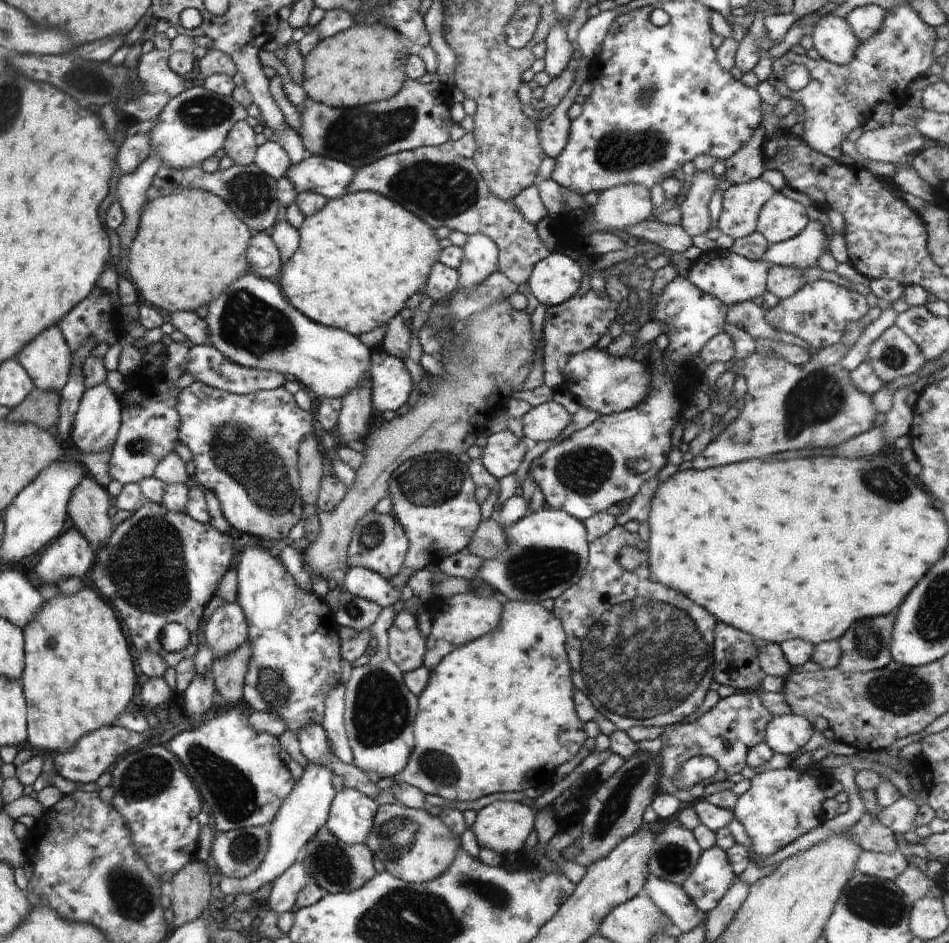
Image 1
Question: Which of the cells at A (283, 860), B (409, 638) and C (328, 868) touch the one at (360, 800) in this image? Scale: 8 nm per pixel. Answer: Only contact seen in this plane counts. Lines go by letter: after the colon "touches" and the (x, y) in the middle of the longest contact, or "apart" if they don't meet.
A: touches (329, 807)
B: apart
C: touches (344, 841)

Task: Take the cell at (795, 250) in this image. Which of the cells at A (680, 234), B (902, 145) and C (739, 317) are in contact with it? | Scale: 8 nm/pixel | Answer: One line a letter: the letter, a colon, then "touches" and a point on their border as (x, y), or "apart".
A: apart
B: apart
C: apart

